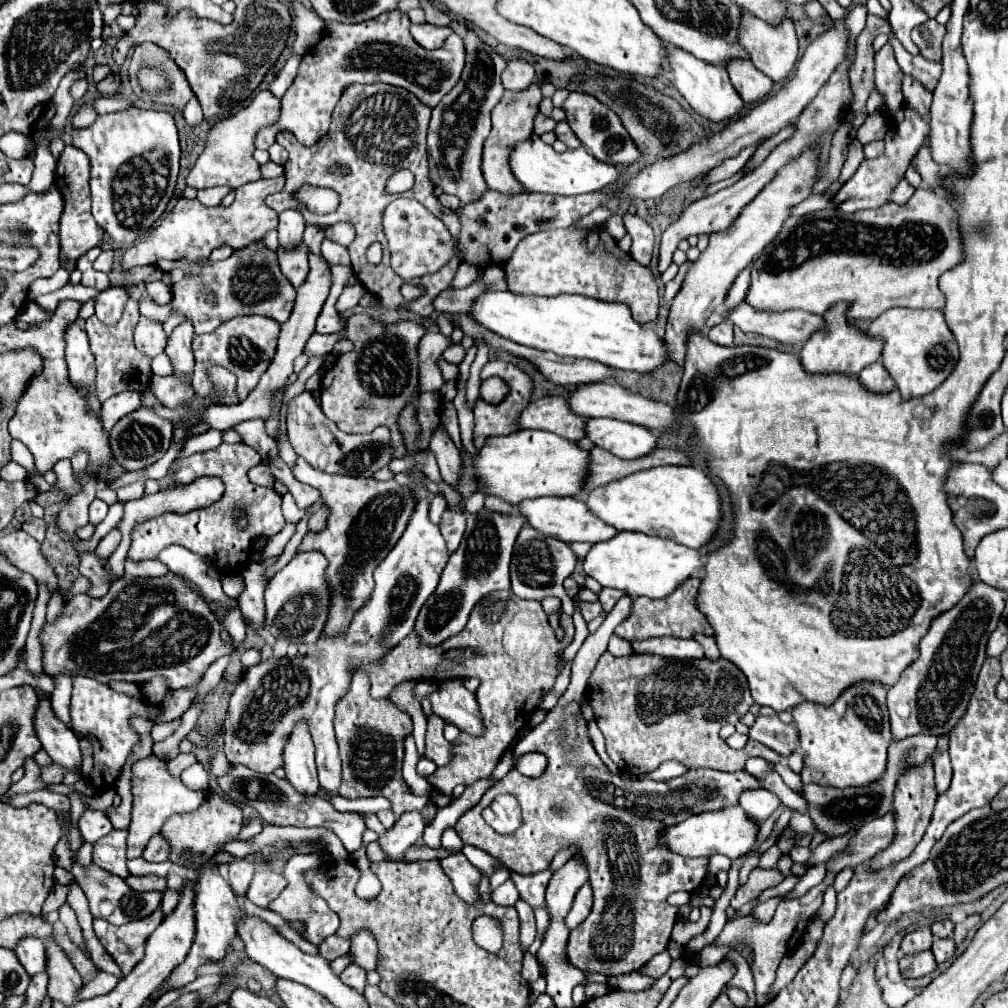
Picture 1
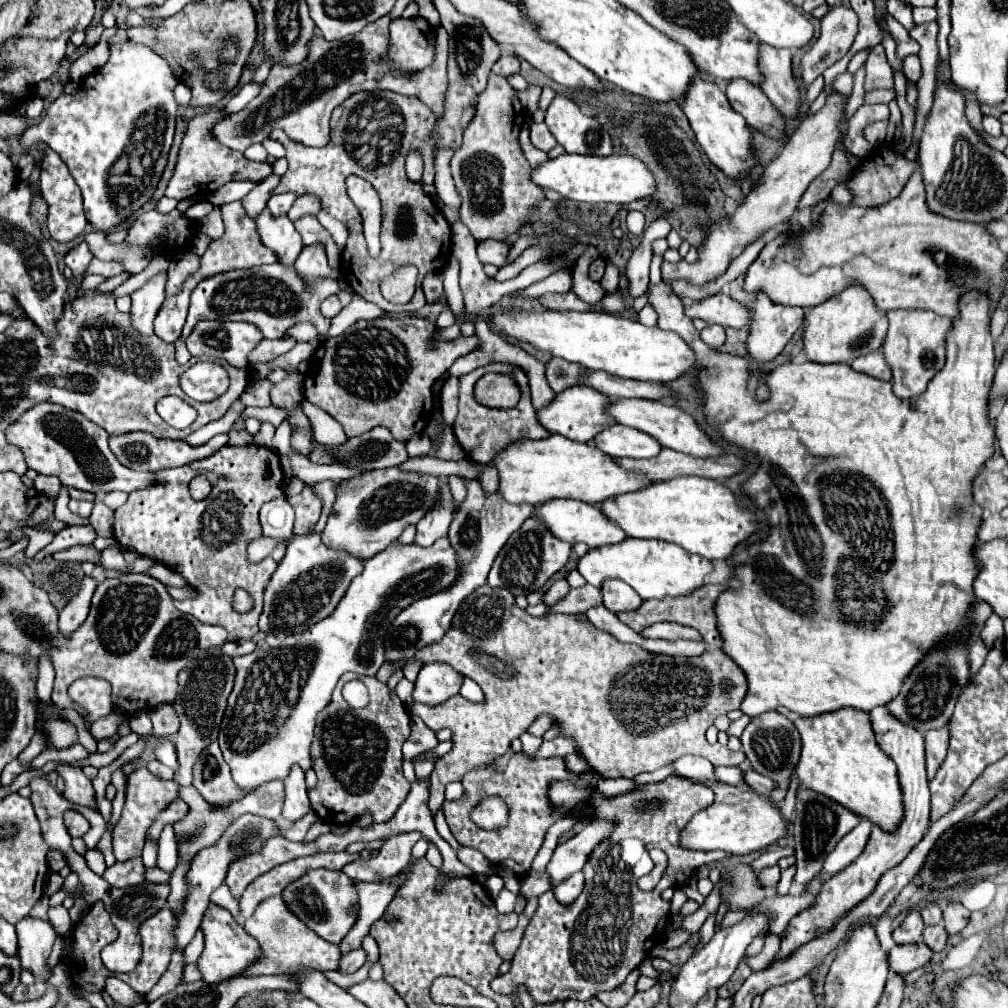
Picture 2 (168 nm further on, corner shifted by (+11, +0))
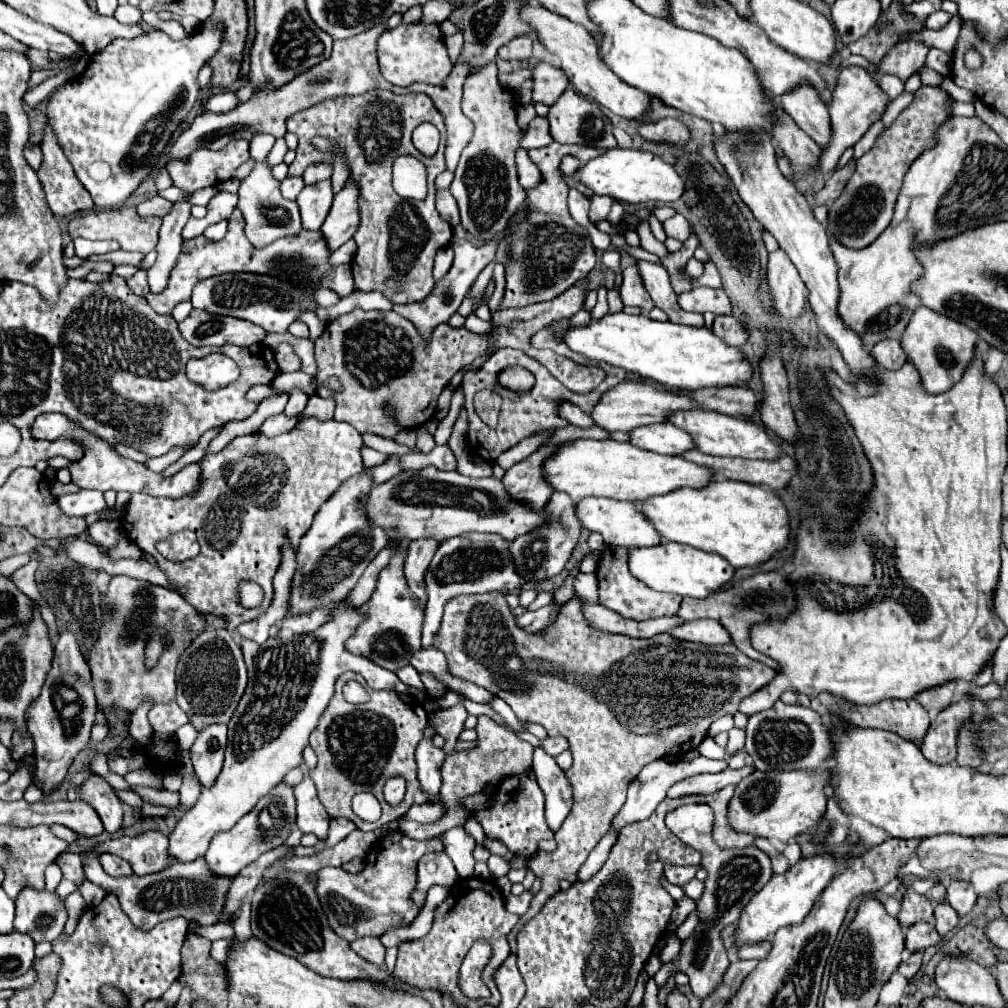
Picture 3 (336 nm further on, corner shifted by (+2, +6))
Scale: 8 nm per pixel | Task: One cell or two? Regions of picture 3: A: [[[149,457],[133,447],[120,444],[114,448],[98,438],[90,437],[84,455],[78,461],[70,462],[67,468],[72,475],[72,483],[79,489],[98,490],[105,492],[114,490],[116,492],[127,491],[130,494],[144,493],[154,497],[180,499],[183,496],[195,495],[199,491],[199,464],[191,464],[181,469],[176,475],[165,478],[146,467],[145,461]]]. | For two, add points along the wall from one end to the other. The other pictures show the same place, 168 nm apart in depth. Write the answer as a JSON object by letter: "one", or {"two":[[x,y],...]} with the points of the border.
{"A":{"two":[[115,448],[119,455],[144,463]]}}

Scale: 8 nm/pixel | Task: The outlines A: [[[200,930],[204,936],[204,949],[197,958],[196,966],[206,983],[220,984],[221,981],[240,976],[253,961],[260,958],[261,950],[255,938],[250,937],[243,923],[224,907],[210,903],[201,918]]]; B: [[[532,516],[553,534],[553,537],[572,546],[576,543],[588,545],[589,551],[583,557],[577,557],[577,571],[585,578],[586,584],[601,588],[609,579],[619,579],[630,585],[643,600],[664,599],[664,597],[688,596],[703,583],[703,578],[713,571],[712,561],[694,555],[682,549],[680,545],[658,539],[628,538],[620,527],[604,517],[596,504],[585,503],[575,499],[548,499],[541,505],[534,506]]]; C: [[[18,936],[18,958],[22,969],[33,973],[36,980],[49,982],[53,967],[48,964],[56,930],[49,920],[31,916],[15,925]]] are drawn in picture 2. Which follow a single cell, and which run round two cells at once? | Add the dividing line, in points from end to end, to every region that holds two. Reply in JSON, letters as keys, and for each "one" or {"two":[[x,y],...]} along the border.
{"A":"one","B":{"two":[[627,538],[625,537],[616,543],[602,544],[590,548]]},"C":"one"}

